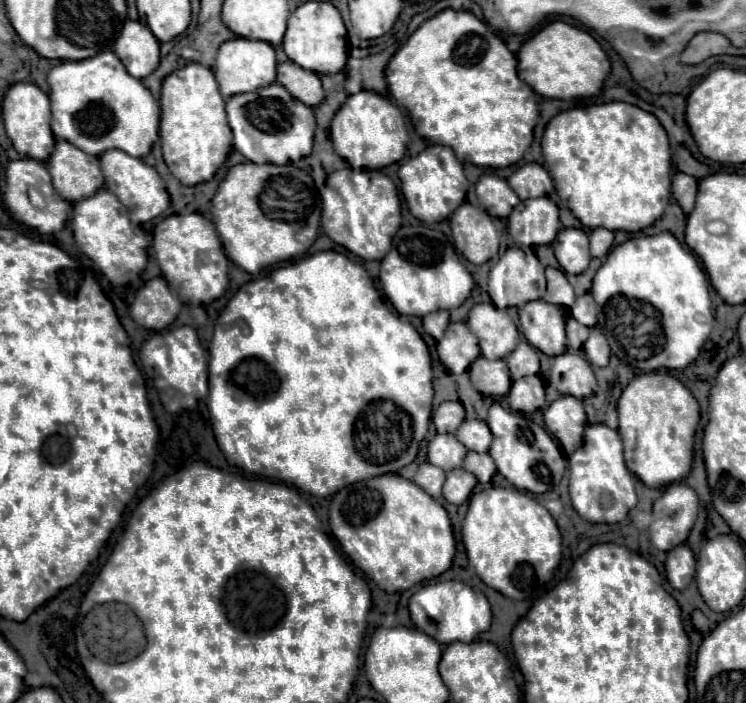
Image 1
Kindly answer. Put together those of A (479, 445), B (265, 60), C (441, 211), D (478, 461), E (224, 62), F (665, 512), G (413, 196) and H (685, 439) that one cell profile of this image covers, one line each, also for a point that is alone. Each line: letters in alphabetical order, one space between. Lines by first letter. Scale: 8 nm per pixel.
A
B E
C G
D
F
H

